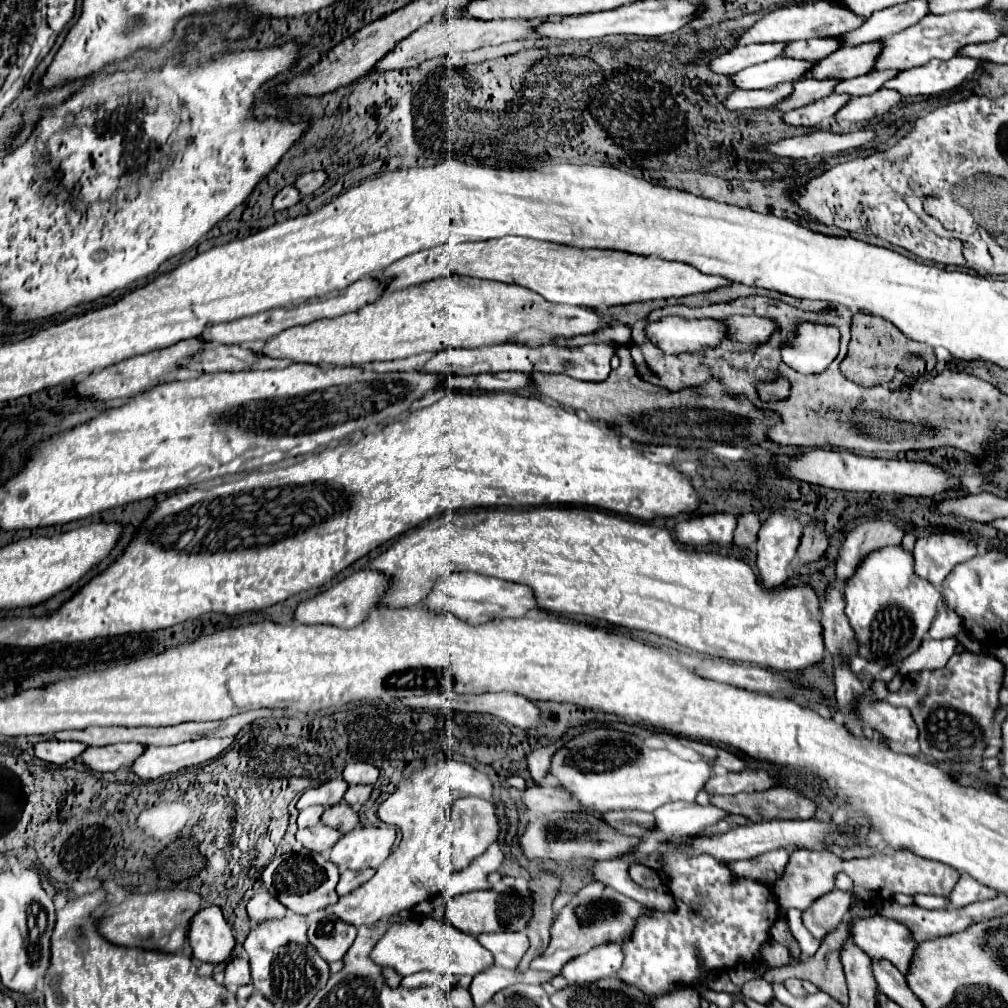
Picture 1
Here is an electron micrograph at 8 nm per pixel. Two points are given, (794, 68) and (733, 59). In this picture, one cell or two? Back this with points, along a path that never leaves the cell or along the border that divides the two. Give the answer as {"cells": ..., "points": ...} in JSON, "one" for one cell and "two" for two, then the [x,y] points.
{"cells":"two","points":[[729,77],[736,72],[740,72],[740,70],[744,70],[744,68],[767,62],[772,58],[782,55]]}

